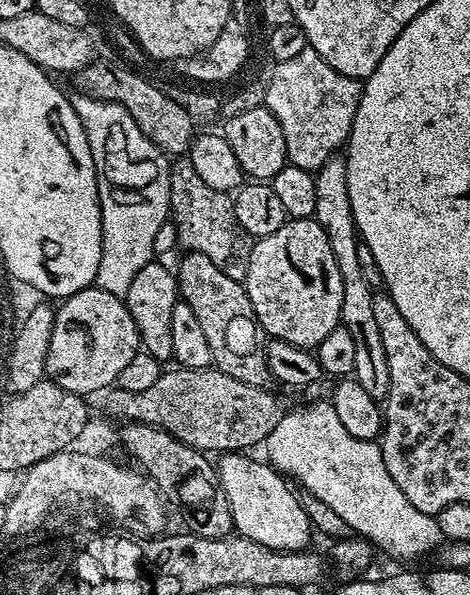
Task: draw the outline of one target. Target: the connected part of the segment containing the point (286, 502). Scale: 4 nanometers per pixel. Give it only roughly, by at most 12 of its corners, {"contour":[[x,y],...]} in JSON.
{"contour":[[226,452],[216,481],[235,531],[307,549],[312,523],[269,461]]}

